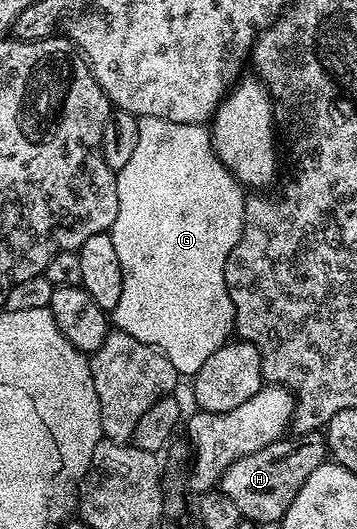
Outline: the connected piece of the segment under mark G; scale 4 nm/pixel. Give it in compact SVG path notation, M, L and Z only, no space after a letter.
M159 117L138 118L138 138L136 139L136 151L132 151L132 159L124 163L122 169L117 170L118 179L118 214L116 223L108 232L112 239L112 247L116 247L116 255L120 258L122 268L122 290L120 291L120 303L112 311L112 321L121 332L140 339L140 343L153 345L159 349L172 363L172 367L180 375L193 375L204 367L204 359L231 340L235 332L234 327L234 304L228 295L228 287L224 279L224 267L231 251L242 237L242 226L246 222L246 197L243 186L234 178L233 173L224 164L210 145L210 134L205 124L185 125Z

